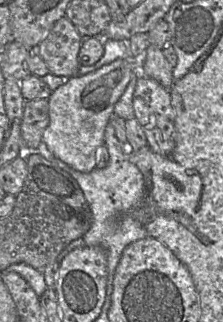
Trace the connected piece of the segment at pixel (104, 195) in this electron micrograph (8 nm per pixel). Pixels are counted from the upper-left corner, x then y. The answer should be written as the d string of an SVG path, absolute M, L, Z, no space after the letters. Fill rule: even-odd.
M108 122L104 131L104 145L109 152L109 161L102 169L95 168L89 173L83 173L64 164L69 174L77 181L91 209L92 225L83 236L83 242L87 247L99 246L105 250L108 272L106 294L112 295L115 271L123 250L129 244L146 238L147 232L136 219L136 210L144 195L143 175L129 160L130 150L119 142L111 122Z

